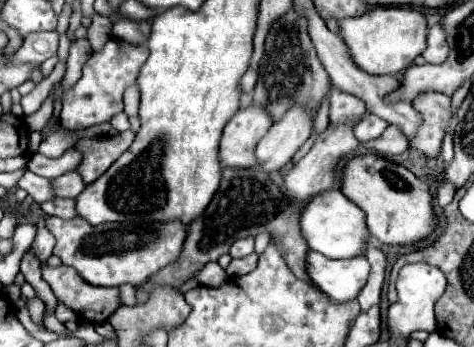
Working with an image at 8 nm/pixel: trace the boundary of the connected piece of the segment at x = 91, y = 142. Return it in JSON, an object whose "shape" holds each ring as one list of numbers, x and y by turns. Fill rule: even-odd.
{"shape":[[131,131,121,133,117,139,83,139,73,145,73,149,81,151,83,161,77,167,77,173,85,183,93,183,99,179,133,143,135,135]]}

